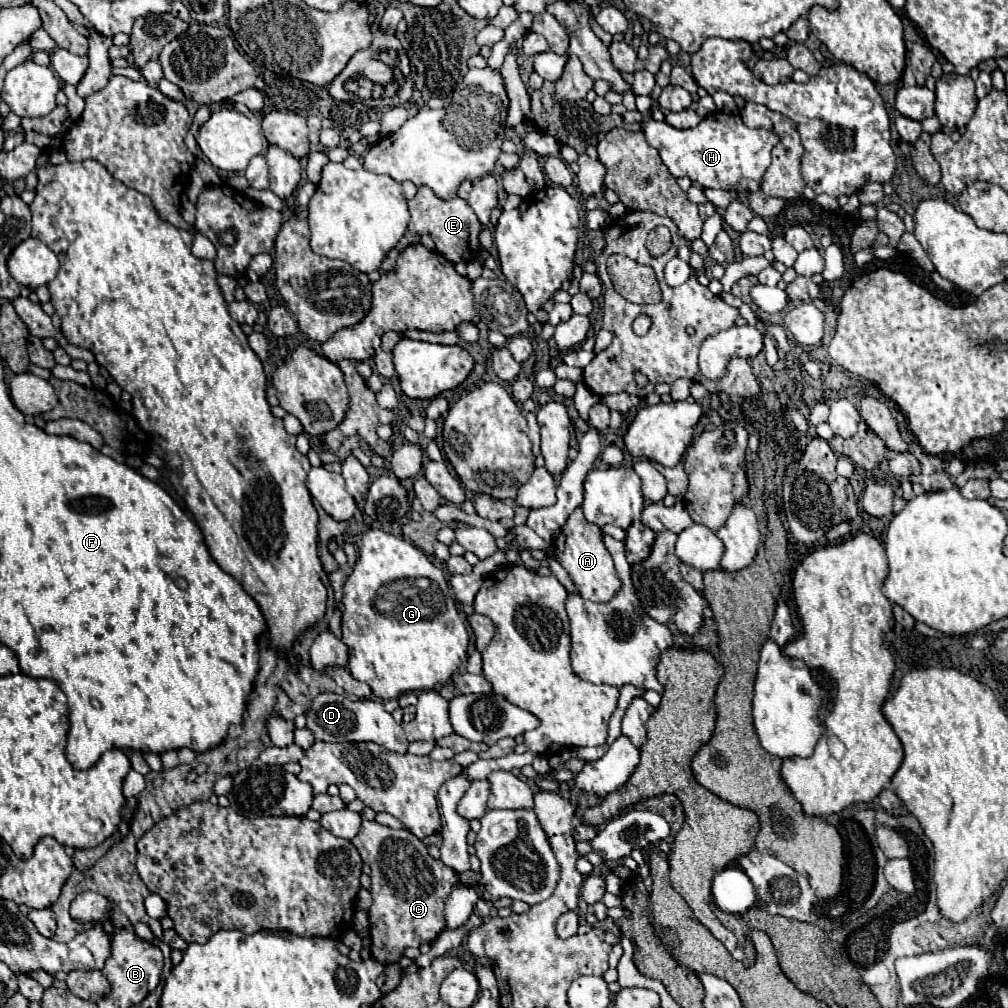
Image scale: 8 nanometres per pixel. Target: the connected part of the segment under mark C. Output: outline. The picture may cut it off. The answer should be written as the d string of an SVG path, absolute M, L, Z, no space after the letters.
M363 821L361 831L351 843L371 867L371 955L383 965L397 963L407 947L433 943L435 937L445 929L443 905L453 887L477 885L481 881L481 873L457 873L455 869L443 865L443 861L433 859L427 853L425 843L409 829L389 829L375 821Z

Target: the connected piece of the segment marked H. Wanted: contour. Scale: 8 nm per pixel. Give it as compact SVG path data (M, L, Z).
M711 113L693 129L675 129L665 121L643 121L643 133L653 145L673 177L689 177L701 187L727 191L755 191L759 179L771 163L771 149L777 141L775 133L767 129L749 129L741 117L727 113Z

